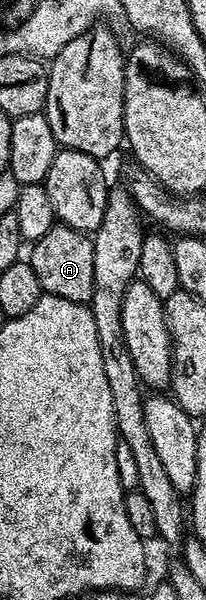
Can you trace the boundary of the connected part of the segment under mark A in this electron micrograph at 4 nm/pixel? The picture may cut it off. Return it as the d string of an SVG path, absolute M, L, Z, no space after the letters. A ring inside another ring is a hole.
M55 224L47 236L32 243L27 260L39 276L39 284L46 294L63 296L63 300L92 303L97 294L95 290L95 248L93 239L84 230Z

